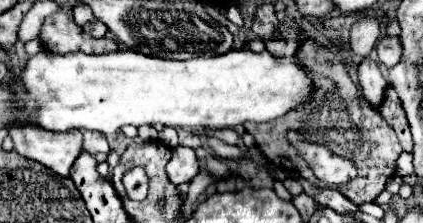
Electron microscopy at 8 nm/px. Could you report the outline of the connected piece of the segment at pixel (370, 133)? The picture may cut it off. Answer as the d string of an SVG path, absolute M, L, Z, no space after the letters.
M307 39L301 43L297 55L301 57L305 69L309 69L309 75L315 83L313 101L305 105L305 133L313 141L327 145L337 155L353 159L357 177L338 186L340 193L352 202L357 202L357 205L375 201L375 197L385 189L387 179L395 175L395 161L401 155L401 145L393 133L393 127L383 121L373 107L367 105L359 87L349 79L343 63L329 49Z

